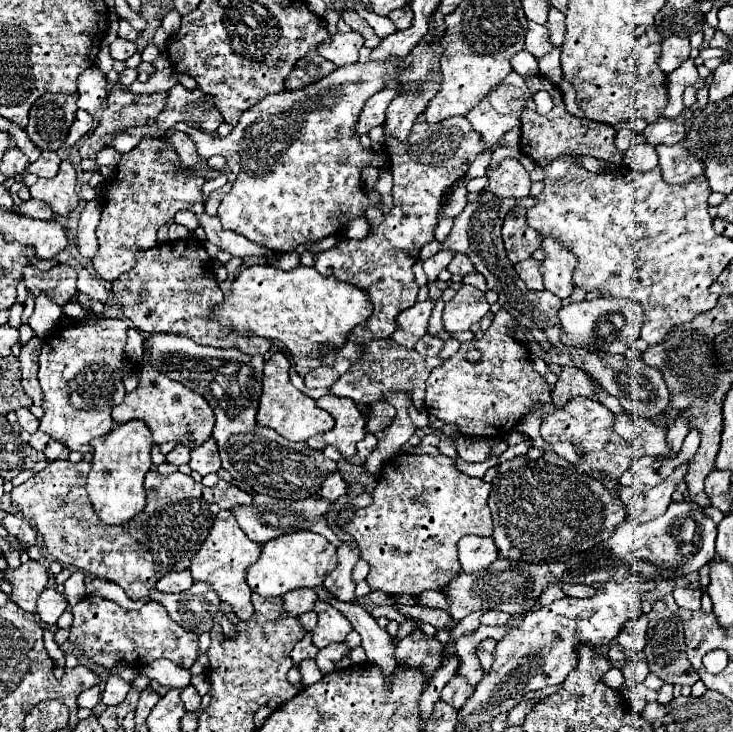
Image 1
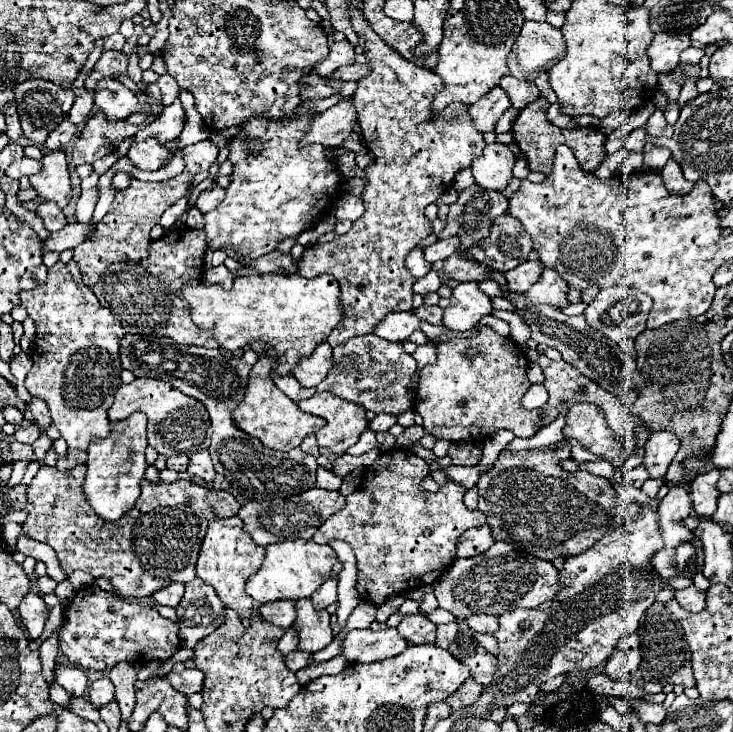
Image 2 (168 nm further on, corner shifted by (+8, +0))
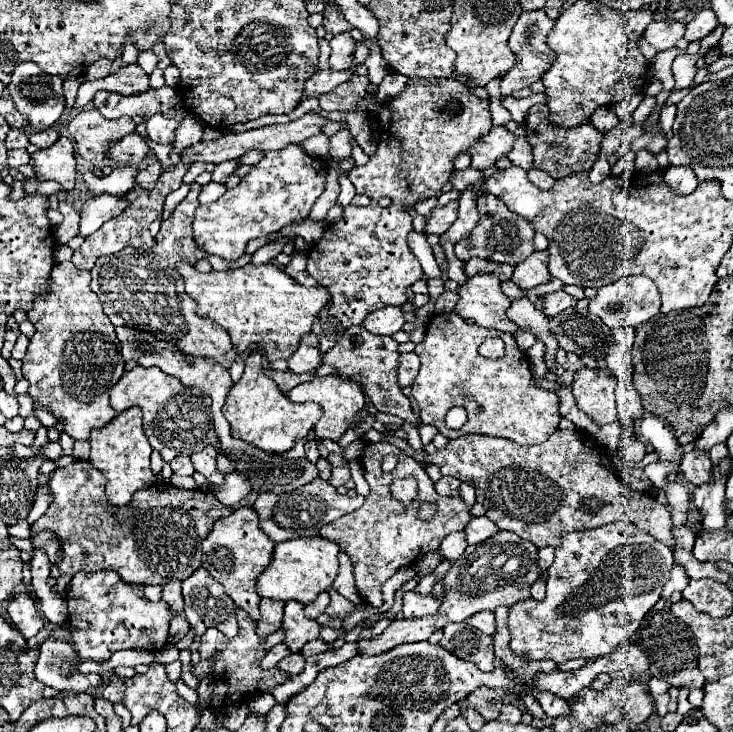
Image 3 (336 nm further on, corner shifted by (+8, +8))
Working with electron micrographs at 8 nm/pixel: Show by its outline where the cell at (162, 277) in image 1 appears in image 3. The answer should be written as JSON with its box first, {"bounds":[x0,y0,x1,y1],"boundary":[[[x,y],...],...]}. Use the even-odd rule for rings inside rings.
{"bounds":[91,183,231,367],"boundary":[[[193,183],[183,203],[179,203],[171,217],[163,221],[163,227],[157,233],[157,245],[149,253],[123,249],[119,253],[99,257],[91,269],[91,289],[101,299],[101,305],[113,325],[127,325],[149,333],[161,333],[167,343],[181,345],[183,355],[201,355],[225,367],[225,343],[231,341],[227,331],[195,313],[197,303],[185,293],[183,279],[175,269],[175,265],[183,259],[187,261],[207,257],[207,253],[201,251],[193,241],[191,229],[193,213],[199,207],[199,193],[201,185]]]}

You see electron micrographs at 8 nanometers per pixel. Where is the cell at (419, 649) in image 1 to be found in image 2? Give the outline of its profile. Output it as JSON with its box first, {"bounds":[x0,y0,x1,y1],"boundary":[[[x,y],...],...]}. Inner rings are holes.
{"bounds":[397,615,435,645],"boundary":[[[407,615],[407,617],[403,617],[403,621],[397,625],[397,631],[411,645],[435,643],[435,623],[431,623],[423,615]]]}

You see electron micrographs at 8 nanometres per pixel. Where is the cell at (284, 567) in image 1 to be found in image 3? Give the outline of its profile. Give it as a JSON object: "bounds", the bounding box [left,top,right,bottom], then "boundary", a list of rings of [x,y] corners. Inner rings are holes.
{"bounds":[257,537,339,605],"boundary":[[[303,537],[303,539],[283,541],[275,547],[271,565],[257,579],[257,593],[269,599],[279,599],[279,601],[295,599],[303,605],[309,605],[319,593],[329,589],[337,571],[339,571],[337,543],[323,537]]]}

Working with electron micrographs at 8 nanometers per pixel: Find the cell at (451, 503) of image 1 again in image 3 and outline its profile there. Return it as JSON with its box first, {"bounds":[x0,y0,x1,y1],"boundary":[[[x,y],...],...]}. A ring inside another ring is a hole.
{"bounds":[321,441,471,607],"boundary":[[[383,441],[367,443],[361,453],[361,465],[363,465],[363,477],[369,483],[371,493],[365,497],[365,503],[361,509],[357,509],[349,515],[343,515],[343,517],[335,519],[333,523],[325,525],[321,529],[321,537],[335,541],[351,557],[359,597],[365,603],[371,603],[373,607],[381,607],[383,605],[383,597],[381,597],[383,583],[391,575],[395,575],[401,567],[417,563],[429,551],[437,551],[439,543],[449,533],[463,531],[465,525],[471,521],[471,513],[467,511],[467,505],[463,503],[461,497],[439,497],[435,493],[433,481],[429,479],[429,475],[423,469],[423,465],[419,461],[415,461],[413,457],[403,455],[391,443],[383,443]],[[389,453],[399,455],[399,461],[391,473],[385,473],[381,469],[381,461]],[[403,477],[415,477],[419,483],[419,497],[409,507],[403,507],[389,491],[389,485],[395,479],[403,479]],[[423,503],[431,503],[437,507],[437,511],[431,519],[417,517],[417,511]]]}

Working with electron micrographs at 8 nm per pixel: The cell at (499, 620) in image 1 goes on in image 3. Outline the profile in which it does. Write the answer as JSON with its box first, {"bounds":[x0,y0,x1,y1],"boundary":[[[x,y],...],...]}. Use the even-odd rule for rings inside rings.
{"bounds":[467,611,495,635],"boundary":[[[481,611],[479,615],[473,615],[471,619],[467,619],[467,625],[479,629],[485,635],[493,635],[495,633],[495,615],[489,611]]]}

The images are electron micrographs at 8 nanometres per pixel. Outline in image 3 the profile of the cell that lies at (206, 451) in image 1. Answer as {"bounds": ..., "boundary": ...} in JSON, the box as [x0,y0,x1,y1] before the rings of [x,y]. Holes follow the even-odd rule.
{"bounds":[191,445,225,485],"boundary":[[[211,445],[205,447],[201,453],[191,455],[191,463],[193,463],[193,467],[195,467],[197,473],[201,473],[213,485],[223,485],[225,483],[225,475],[217,471],[215,459],[217,459],[217,451]]]}

